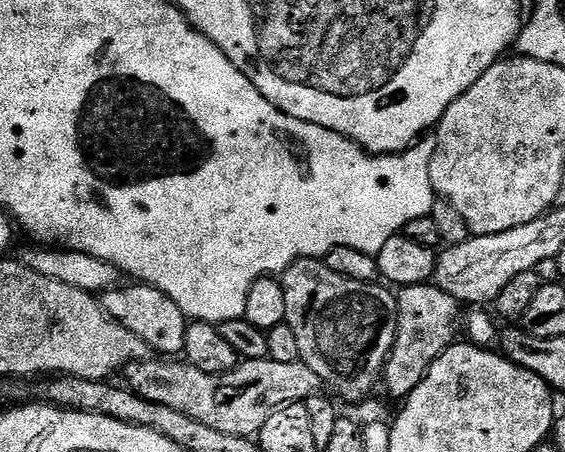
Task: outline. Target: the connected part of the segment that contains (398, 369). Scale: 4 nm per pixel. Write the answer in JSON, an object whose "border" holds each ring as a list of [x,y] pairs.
{"border":[[[433,283],[424,285],[403,285],[397,290],[398,299],[398,330],[394,340],[394,350],[386,360],[386,372],[384,374],[384,389],[397,399],[404,399],[428,375],[430,365],[438,356],[450,345],[455,344],[457,333],[460,333],[460,317],[458,321],[458,309],[460,303],[452,295],[448,295],[444,290],[439,289]]]}

